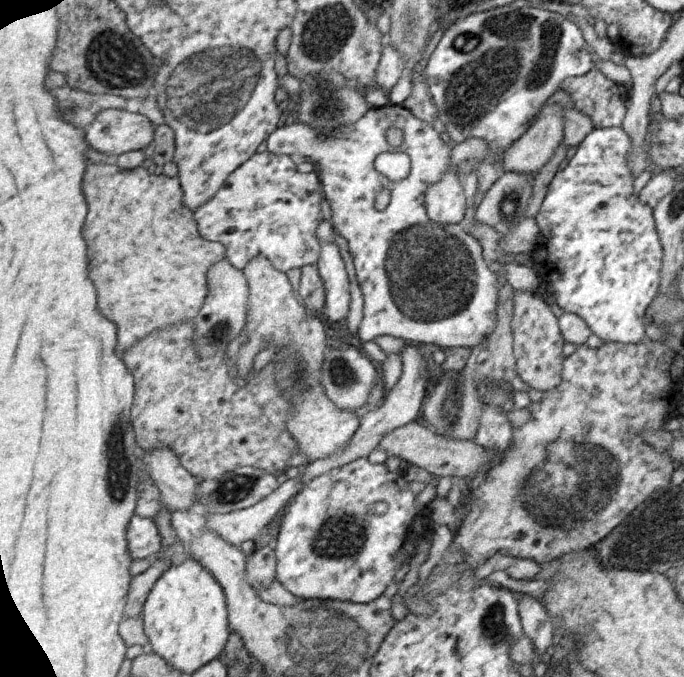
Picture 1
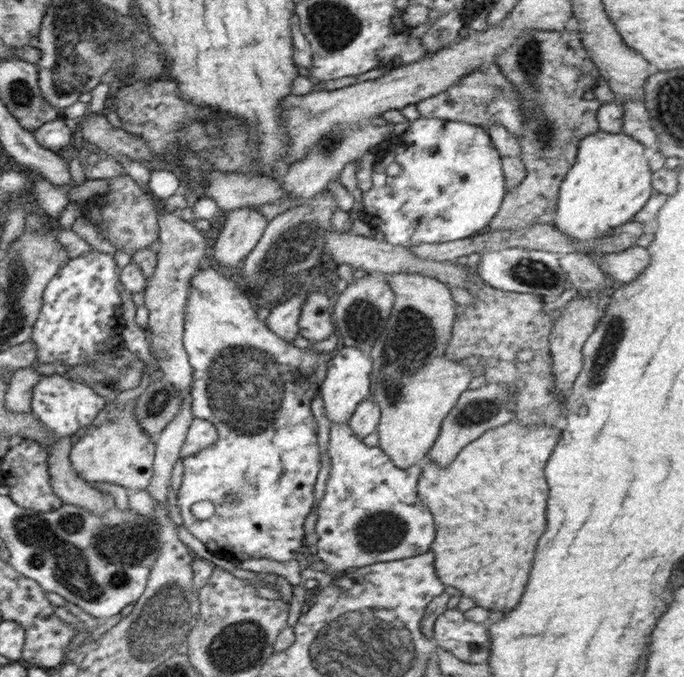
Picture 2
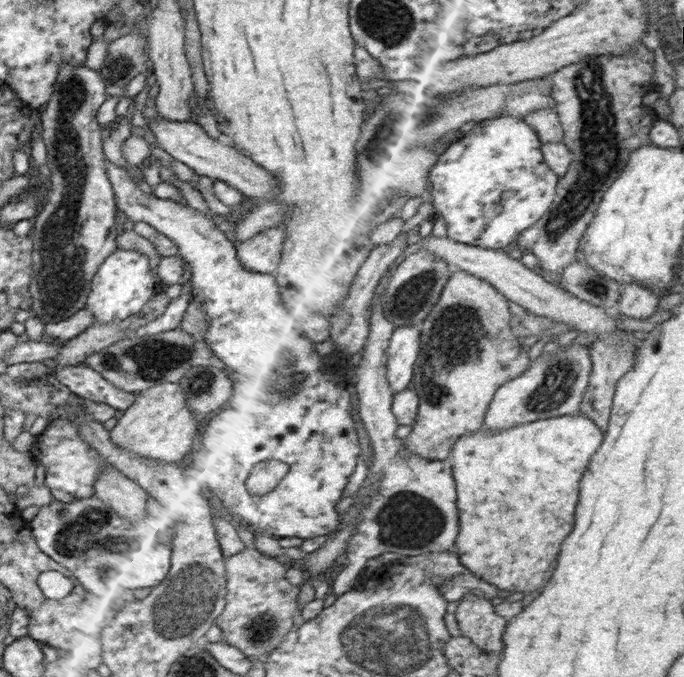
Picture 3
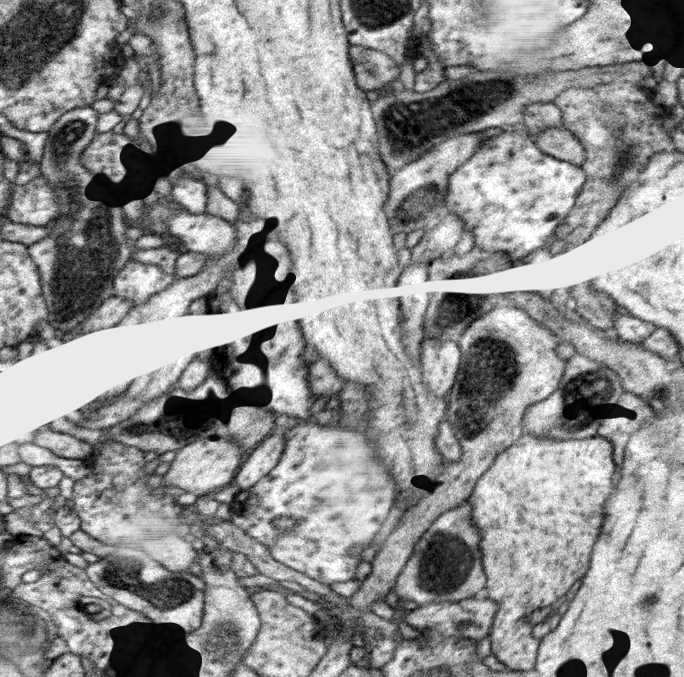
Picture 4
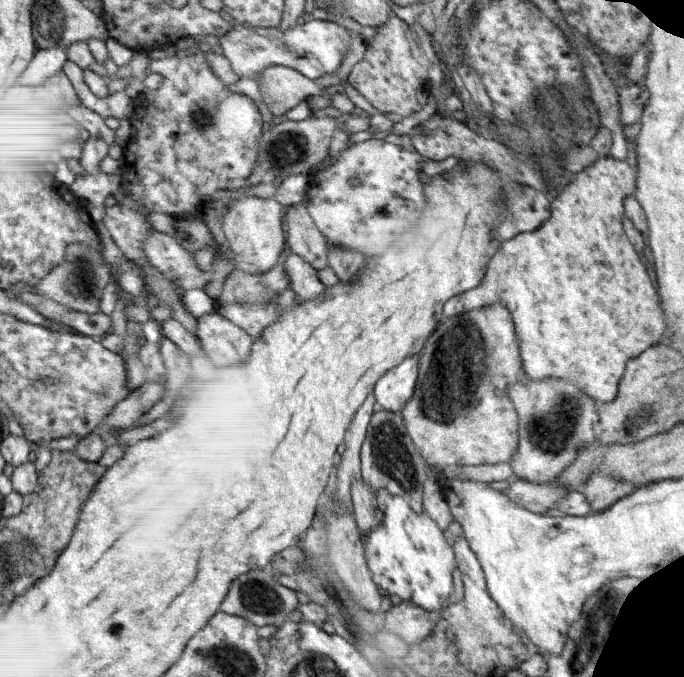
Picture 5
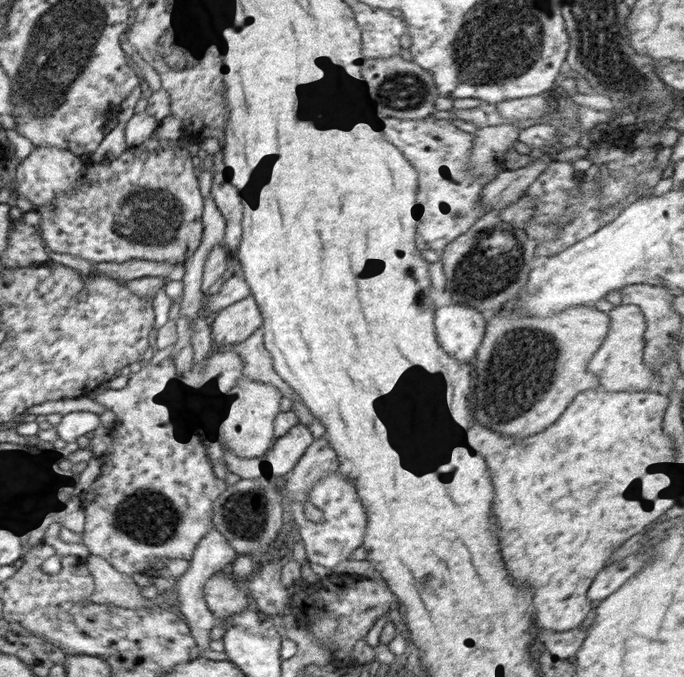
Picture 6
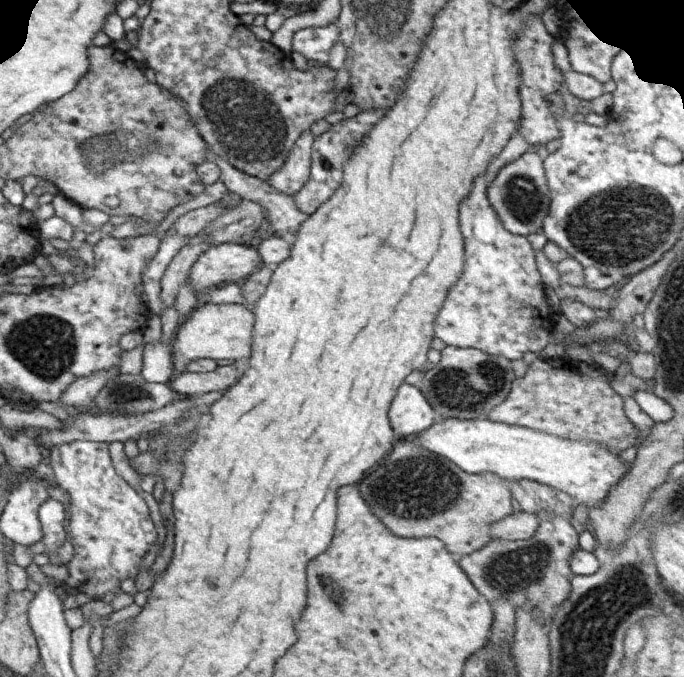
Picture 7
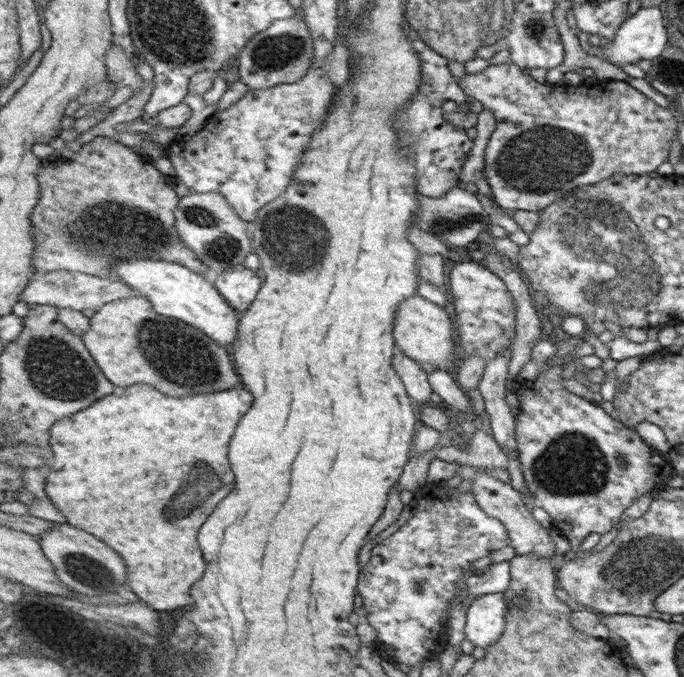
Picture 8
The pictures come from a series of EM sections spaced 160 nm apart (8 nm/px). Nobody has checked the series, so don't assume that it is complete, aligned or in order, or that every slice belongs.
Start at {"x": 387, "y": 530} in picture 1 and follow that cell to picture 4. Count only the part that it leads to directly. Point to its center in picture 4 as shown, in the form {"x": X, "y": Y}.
{"x": 513, "y": 195}

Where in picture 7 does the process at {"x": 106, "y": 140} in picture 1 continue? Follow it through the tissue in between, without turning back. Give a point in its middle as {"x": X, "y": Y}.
{"x": 383, "y": 613}

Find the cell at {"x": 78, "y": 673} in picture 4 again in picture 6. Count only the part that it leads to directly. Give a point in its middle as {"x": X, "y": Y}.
{"x": 89, "y": 676}

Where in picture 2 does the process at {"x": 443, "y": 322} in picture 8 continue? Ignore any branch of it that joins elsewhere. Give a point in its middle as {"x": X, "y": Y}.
{"x": 116, "y": 449}

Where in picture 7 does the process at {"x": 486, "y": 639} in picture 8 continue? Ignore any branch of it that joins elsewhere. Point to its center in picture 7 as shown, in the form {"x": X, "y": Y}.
{"x": 20, "y": 522}

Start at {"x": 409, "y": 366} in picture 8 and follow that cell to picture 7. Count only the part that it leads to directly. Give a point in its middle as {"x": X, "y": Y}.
{"x": 189, "y": 384}

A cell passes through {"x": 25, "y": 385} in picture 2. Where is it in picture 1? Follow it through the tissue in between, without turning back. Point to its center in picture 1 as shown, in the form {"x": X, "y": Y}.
{"x": 645, "y": 71}

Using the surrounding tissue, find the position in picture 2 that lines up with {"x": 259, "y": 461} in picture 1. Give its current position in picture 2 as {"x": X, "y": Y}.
{"x": 474, "y": 287}

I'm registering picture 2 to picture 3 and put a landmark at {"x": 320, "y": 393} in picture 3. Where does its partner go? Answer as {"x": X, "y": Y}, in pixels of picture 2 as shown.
{"x": 285, "y": 407}

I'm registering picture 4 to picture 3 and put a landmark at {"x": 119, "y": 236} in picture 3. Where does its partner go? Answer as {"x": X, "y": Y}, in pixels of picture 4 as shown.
{"x": 125, "y": 241}

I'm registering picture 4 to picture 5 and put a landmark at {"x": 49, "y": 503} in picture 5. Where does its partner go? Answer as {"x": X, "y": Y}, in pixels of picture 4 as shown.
{"x": 170, "y": 85}

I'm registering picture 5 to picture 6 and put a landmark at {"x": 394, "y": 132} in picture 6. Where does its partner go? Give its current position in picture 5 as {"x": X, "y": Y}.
{"x": 279, "y": 561}

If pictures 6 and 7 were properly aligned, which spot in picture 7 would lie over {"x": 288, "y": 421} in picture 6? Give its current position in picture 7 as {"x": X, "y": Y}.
{"x": 215, "y": 363}

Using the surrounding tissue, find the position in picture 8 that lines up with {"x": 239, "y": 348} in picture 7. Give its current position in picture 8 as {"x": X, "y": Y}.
{"x": 418, "y": 348}

